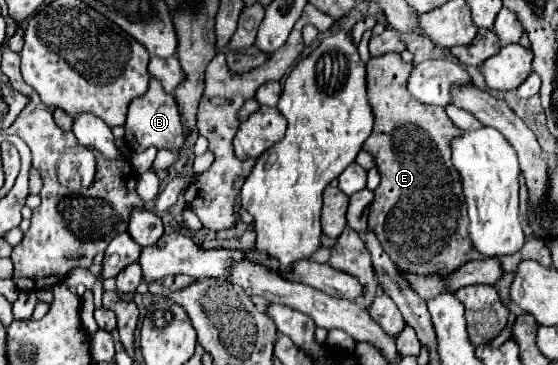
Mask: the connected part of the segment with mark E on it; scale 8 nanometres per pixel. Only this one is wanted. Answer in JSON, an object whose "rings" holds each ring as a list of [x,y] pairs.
{"rings":[[[386,54],[380,58],[370,58],[368,72],[368,102],[374,114],[374,130],[364,142],[364,150],[374,156],[376,168],[382,176],[380,186],[374,190],[376,198],[370,204],[368,226],[380,240],[384,252],[400,270],[412,274],[442,274],[446,276],[466,260],[480,260],[482,254],[472,250],[468,236],[468,212],[466,200],[462,194],[460,174],[450,162],[450,140],[460,134],[460,128],[452,124],[442,106],[430,106],[414,100],[406,90],[406,78],[412,70],[412,64],[402,62],[400,54]]]}

